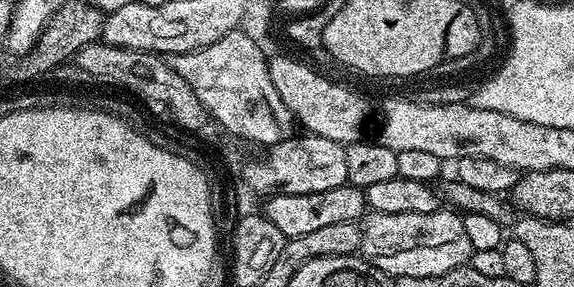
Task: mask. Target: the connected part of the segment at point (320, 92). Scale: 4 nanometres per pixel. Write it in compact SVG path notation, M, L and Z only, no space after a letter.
M271 56L269 74L281 102L295 115L298 127L310 135L329 138L341 145L355 144L364 139L363 123L367 120L367 100L359 92L334 84L327 76L314 72L307 64L294 60L291 56Z

